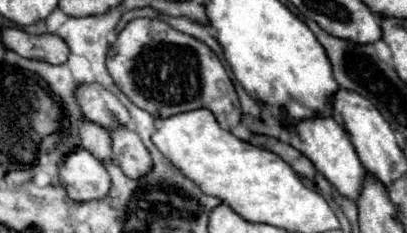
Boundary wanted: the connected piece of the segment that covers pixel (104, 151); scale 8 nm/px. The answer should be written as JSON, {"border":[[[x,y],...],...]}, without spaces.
{"border":[[[83,121],[81,123],[81,147],[93,153],[99,161],[111,161],[113,159],[113,147],[109,141],[109,131],[99,127],[93,121]]]}

